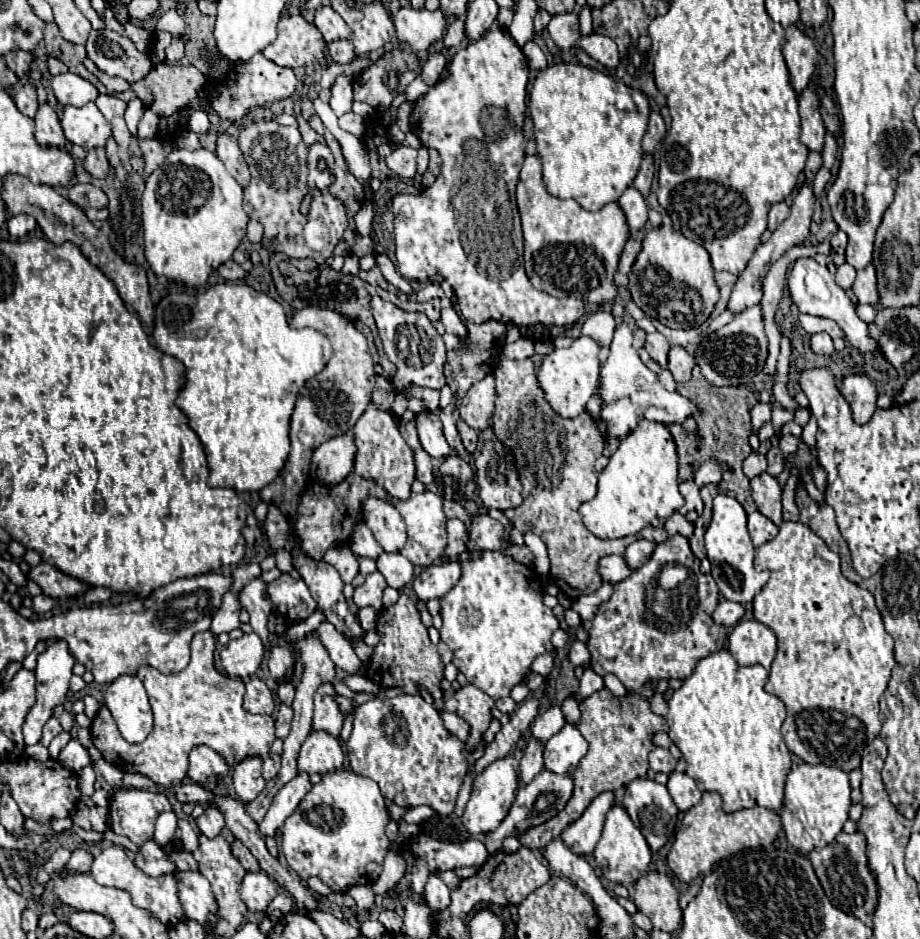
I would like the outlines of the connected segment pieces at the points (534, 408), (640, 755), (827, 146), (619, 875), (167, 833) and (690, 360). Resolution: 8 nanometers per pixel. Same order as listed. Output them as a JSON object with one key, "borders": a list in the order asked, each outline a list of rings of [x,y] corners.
{"borders":[[[[500,354],[494,376],[498,394],[494,402],[494,434],[500,442],[512,448],[524,486],[522,506],[506,510],[504,516],[520,532],[534,532],[542,538],[548,548],[552,580],[566,598],[578,600],[602,586],[602,576],[598,574],[600,558],[608,554],[624,554],[628,544],[646,534],[642,532],[618,540],[600,540],[582,522],[578,508],[582,502],[596,496],[598,472],[594,470],[594,462],[602,456],[604,448],[604,438],[598,432],[594,418],[586,412],[570,420],[554,414],[550,404],[544,400],[544,392],[538,386],[530,358],[508,360]]],[[[654,684],[642,688],[638,694],[626,694],[622,698],[616,698],[616,696],[612,696],[610,690],[602,688],[580,704],[582,718],[578,720],[576,728],[588,742],[588,754],[582,758],[578,770],[574,772],[574,794],[568,800],[566,808],[562,812],[558,812],[558,816],[554,816],[546,824],[536,826],[536,828],[528,830],[524,836],[520,836],[522,846],[526,846],[530,850],[546,848],[546,844],[550,844],[550,840],[560,838],[562,832],[574,820],[578,820],[578,816],[582,816],[582,812],[600,792],[604,792],[606,788],[628,786],[634,778],[646,778],[648,754],[654,748],[652,734],[668,730],[666,718],[650,712],[652,694],[654,694]]],[[[826,132],[826,142],[824,142],[824,150],[822,150],[822,158],[824,158],[826,168],[830,168],[836,162],[836,152],[838,152],[836,138],[832,132]]],[[[612,806],[608,816],[606,816],[604,830],[602,830],[602,836],[600,836],[598,844],[596,844],[594,856],[596,856],[596,864],[602,868],[604,876],[610,882],[616,882],[616,884],[622,884],[622,886],[630,886],[650,866],[652,850],[650,850],[646,838],[642,836],[642,832],[632,824],[628,812],[624,808],[620,808],[620,806]]],[[[162,812],[156,820],[156,830],[154,830],[154,838],[160,846],[166,846],[172,838],[174,838],[174,830],[176,830],[176,814],[174,812]]],[[[672,346],[668,352],[668,370],[676,382],[688,382],[694,368],[694,356],[688,354],[682,346]]]]}

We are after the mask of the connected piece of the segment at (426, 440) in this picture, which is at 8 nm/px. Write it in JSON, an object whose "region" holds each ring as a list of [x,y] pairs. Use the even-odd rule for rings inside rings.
{"region":[[[422,412],[422,414],[416,414],[416,424],[418,424],[418,438],[420,438],[422,448],[432,458],[446,458],[452,448],[448,446],[442,434],[440,418],[432,412]]]}

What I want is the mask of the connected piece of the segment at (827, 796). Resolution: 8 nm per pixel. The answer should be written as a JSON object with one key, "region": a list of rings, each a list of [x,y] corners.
{"region":[[[800,762],[796,770],[786,778],[786,794],[782,808],[782,824],[788,842],[798,848],[802,854],[808,854],[816,846],[828,846],[838,832],[842,832],[844,822],[848,820],[850,802],[850,778],[848,772],[828,766],[828,764],[806,764]]]}

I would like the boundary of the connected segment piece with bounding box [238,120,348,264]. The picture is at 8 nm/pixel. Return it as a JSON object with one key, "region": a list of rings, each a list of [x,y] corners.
{"region":[[[258,120],[244,126],[238,134],[238,140],[252,172],[252,180],[244,190],[244,210],[248,212],[250,218],[256,218],[264,226],[262,246],[268,252],[282,252],[290,258],[314,258],[318,264],[324,264],[326,258],[332,256],[334,246],[348,228],[348,218],[344,204],[338,198],[328,198],[328,208],[318,218],[330,230],[330,244],[322,252],[314,252],[306,246],[302,230],[306,222],[312,218],[312,214],[302,216],[298,212],[298,206],[304,194],[308,192],[306,184],[308,147],[304,144],[298,128],[280,126],[274,120]]]}

